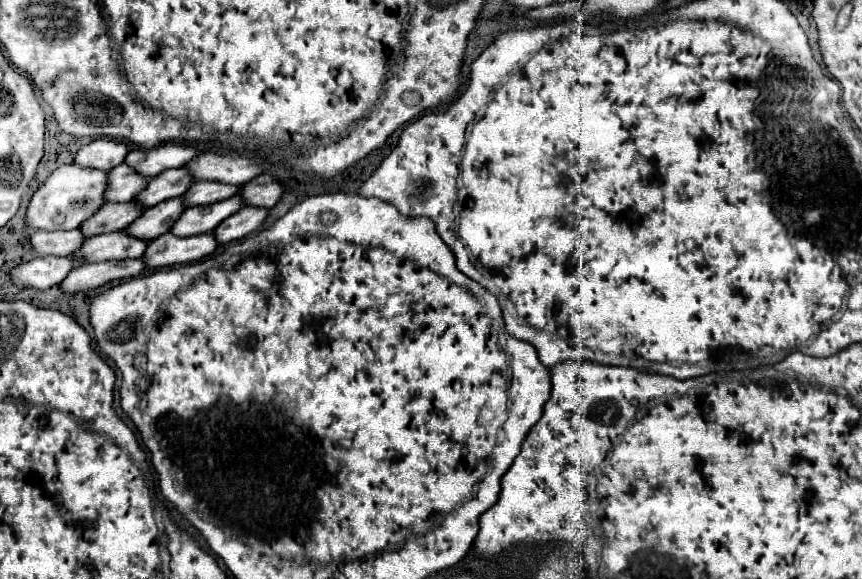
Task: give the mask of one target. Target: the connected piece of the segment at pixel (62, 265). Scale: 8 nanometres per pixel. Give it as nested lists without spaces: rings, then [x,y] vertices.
[[[39,256],[29,262],[21,262],[11,270],[11,282],[19,288],[47,290],[61,284],[61,280],[77,268],[81,262],[71,256]]]

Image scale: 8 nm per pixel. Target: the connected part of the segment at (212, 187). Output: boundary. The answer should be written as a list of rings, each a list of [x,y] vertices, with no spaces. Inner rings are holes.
[[[193,182],[187,192],[181,196],[183,206],[205,206],[227,200],[239,192],[239,186],[219,184],[219,182]]]

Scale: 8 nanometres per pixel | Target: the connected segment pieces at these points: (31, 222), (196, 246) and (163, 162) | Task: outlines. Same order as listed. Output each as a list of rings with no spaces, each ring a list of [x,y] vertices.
[[[63,164],[53,174],[49,174],[49,178],[31,196],[25,214],[25,224],[35,230],[47,230],[47,232],[79,228],[83,220],[93,216],[105,204],[103,202],[105,188],[107,188],[105,172],[79,168],[77,164]]]
[[[163,234],[157,240],[149,242],[141,260],[147,268],[163,268],[175,264],[191,264],[211,256],[217,248],[213,234],[199,234],[191,238],[177,238],[173,234]]]
[[[163,144],[163,146],[151,148],[151,150],[131,150],[125,156],[125,164],[135,168],[135,172],[139,172],[141,176],[153,178],[153,176],[161,174],[163,170],[183,166],[197,154],[199,154],[199,150],[193,146]]]

